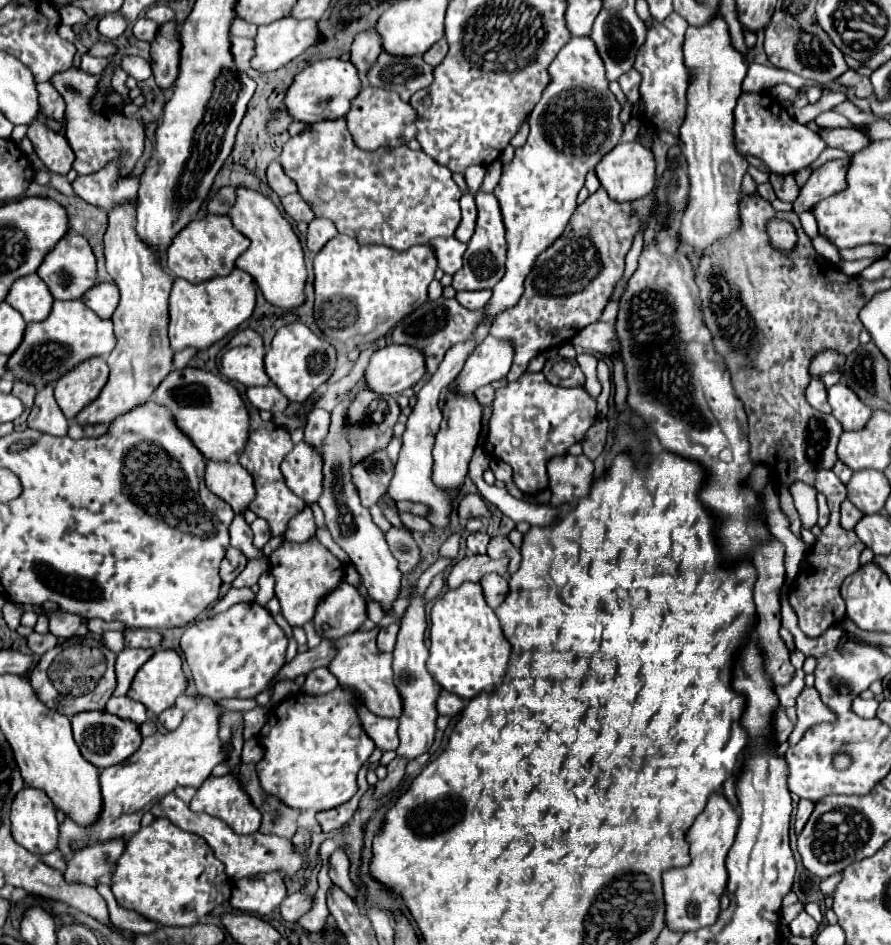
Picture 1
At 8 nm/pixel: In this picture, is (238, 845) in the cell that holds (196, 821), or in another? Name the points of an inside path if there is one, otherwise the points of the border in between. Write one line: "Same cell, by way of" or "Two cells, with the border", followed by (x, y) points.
Same cell, by way of (234, 840)

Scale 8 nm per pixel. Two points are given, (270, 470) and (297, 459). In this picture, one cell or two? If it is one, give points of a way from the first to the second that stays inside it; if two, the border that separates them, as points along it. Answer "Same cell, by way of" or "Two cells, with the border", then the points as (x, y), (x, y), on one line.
Two cells, with the border (295, 445), (294, 449), (289, 454), (286, 454), (286, 457), (282, 460), (281, 471), (288, 488), (297, 497), (303, 498), (307, 505)

